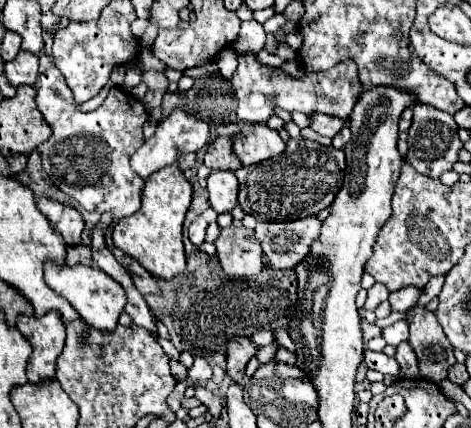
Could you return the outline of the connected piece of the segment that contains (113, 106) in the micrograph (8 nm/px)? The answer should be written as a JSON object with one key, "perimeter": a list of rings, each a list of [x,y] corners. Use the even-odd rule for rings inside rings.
{"perimeter":[[[52,66],[38,78],[36,104],[52,128],[52,136],[38,146],[48,178],[64,194],[78,200],[88,212],[106,212],[116,220],[134,214],[140,206],[144,186],[144,180],[130,166],[130,158],[144,142],[142,126],[148,118],[148,112],[142,102],[114,86],[104,104],[94,112],[70,110],[70,88],[62,78],[62,72]]]}

